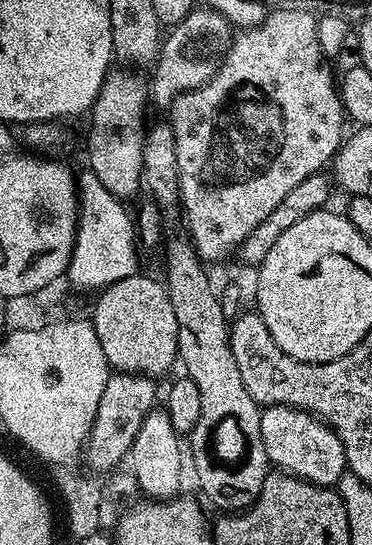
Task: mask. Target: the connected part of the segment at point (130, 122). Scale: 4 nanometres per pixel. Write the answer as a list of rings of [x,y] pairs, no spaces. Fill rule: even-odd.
[[[113,69],[104,78],[104,83],[96,103],[90,111],[92,123],[88,126],[88,162],[87,169],[92,170],[95,176],[101,180],[106,189],[121,199],[128,200],[128,197],[134,195],[138,188],[141,189],[144,176],[144,137],[146,135],[146,126],[144,128],[144,113],[150,109],[150,86],[146,78],[140,72],[129,72],[127,69]]]

